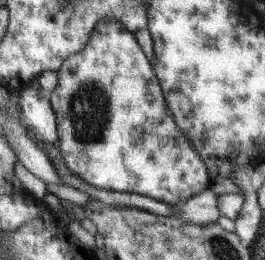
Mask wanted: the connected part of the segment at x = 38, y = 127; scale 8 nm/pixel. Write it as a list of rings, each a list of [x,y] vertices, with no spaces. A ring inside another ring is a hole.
[[[40,88],[20,89],[21,122],[37,141],[47,141],[59,146],[57,115],[48,94]]]

